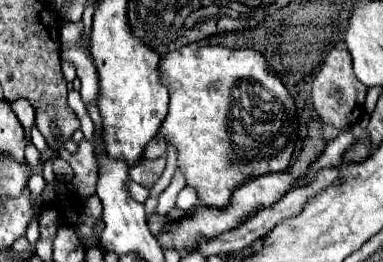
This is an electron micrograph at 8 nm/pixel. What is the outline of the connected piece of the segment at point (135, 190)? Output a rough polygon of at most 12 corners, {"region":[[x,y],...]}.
{"region":[[131,181],[131,197],[145,203],[151,189]]}

